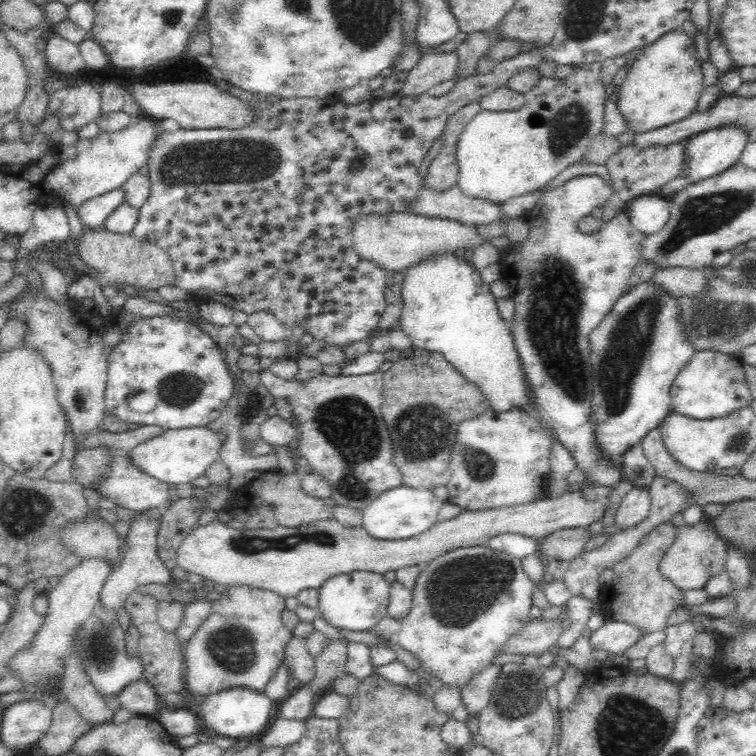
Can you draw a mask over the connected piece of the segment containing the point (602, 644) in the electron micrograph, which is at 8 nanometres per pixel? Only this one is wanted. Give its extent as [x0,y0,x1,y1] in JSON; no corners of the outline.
[590,620,646,655]

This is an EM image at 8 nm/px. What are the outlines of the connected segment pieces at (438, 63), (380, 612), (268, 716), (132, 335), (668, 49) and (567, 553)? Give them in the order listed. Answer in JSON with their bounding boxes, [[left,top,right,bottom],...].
[[399,51,458,96],[318,571,389,632],[197,687,277,738],[104,316,234,430],[616,28,704,134],[536,528,591,561]]

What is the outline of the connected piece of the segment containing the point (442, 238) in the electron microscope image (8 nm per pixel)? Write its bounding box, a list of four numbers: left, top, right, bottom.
[351,212,488,272]

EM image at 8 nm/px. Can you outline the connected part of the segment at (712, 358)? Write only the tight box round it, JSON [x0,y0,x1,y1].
[670,351,753,420]

